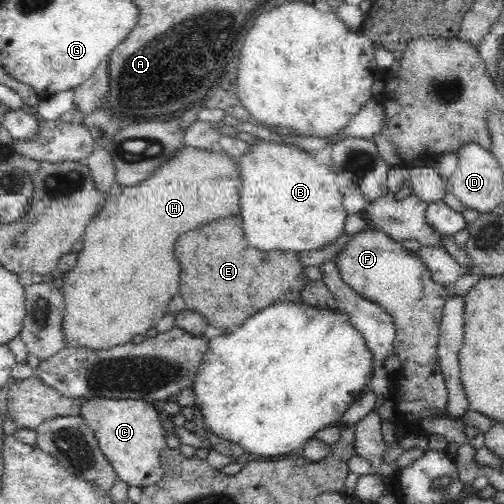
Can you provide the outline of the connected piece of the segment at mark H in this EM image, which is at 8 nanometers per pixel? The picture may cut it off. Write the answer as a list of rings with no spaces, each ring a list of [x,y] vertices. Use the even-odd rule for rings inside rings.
[[[184,144],[172,154],[172,158],[156,167],[149,178],[122,189],[121,194],[110,193],[105,197],[104,205],[86,227],[82,240],[84,249],[79,253],[76,266],[61,274],[61,291],[66,305],[63,327],[65,344],[68,347],[88,346],[93,350],[108,350],[130,342],[136,333],[146,333],[148,328],[155,327],[168,313],[172,296],[180,290],[180,264],[174,256],[174,242],[180,236],[178,232],[194,230],[218,218],[240,216],[240,186],[242,173],[238,159],[217,146],[214,150],[198,150]]]

